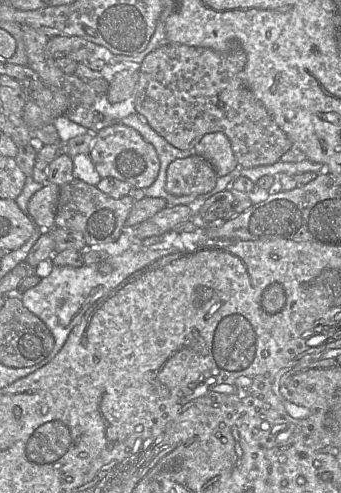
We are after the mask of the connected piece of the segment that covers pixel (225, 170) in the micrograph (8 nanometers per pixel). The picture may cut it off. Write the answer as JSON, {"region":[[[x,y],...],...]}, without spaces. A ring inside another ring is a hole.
{"region":[[[221,132],[204,135],[194,147],[193,153],[207,160],[218,177],[229,174],[238,165],[230,140]]]}

